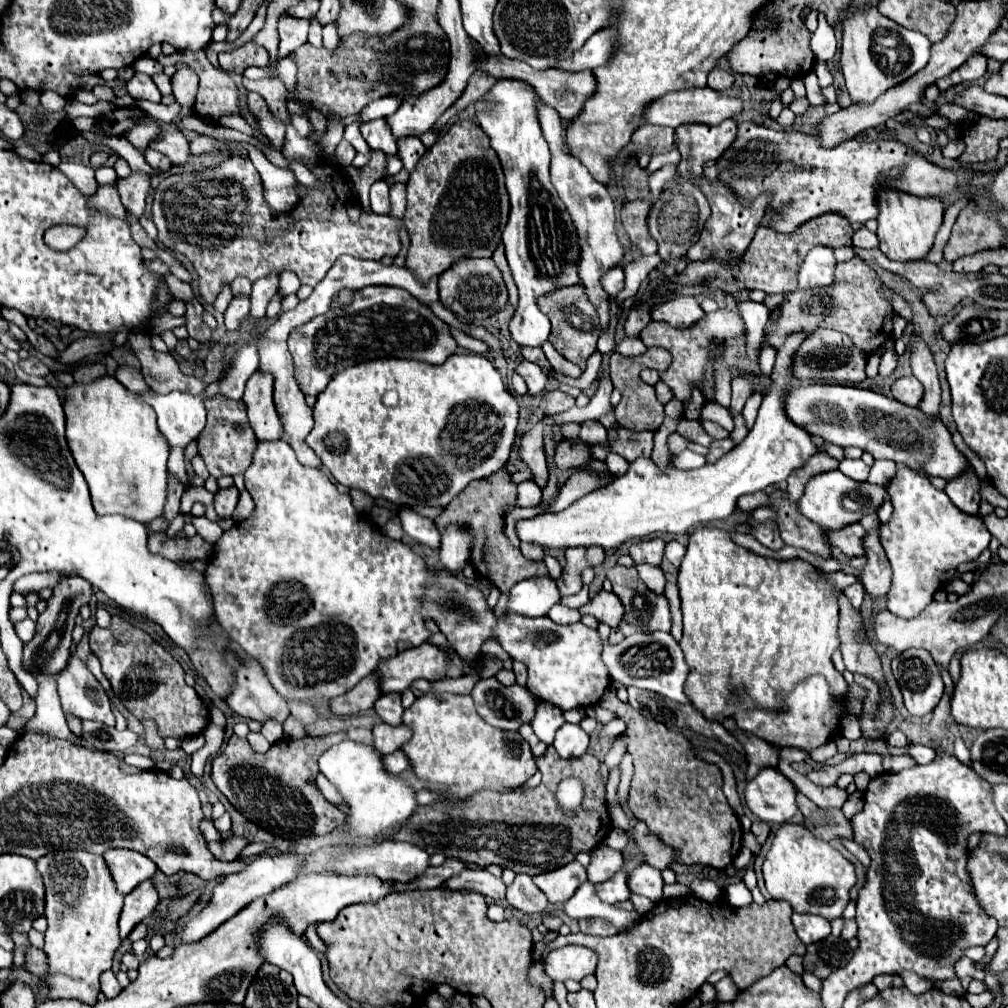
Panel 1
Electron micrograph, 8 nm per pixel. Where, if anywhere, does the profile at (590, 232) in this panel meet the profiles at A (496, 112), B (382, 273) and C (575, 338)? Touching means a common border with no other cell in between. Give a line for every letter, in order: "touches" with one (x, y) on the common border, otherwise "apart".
A: touches (558, 194)
B: apart
C: touches (592, 305)

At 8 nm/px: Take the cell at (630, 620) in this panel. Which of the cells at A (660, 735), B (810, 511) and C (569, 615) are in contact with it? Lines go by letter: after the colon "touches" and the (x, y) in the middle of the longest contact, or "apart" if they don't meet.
A: apart
B: apart
C: apart

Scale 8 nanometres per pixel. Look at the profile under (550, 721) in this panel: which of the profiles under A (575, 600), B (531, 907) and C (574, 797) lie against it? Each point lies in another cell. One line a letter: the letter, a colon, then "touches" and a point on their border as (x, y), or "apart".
A: apart
B: apart
C: apart

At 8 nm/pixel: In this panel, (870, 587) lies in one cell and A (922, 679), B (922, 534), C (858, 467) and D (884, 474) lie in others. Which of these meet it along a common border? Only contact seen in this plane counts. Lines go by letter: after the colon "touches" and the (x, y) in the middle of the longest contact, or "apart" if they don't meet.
A: apart
B: touches (888, 561)
C: apart
D: apart

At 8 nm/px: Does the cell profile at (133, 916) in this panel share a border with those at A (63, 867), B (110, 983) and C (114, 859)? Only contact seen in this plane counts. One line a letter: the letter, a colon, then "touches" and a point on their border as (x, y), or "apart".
A: touches (118, 919)
B: apart
C: touches (137, 885)

